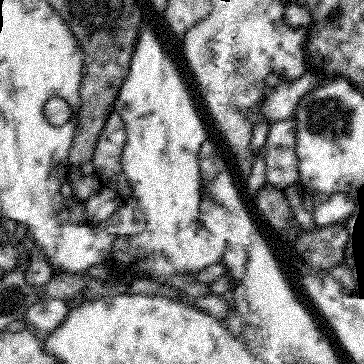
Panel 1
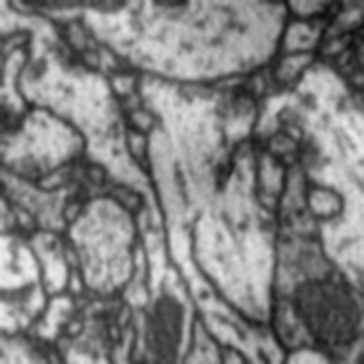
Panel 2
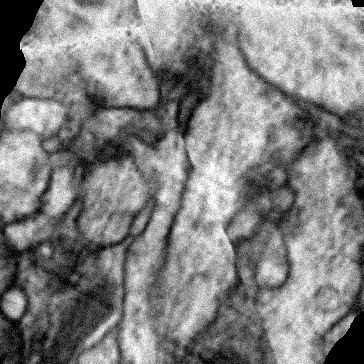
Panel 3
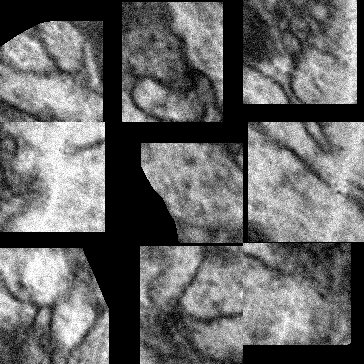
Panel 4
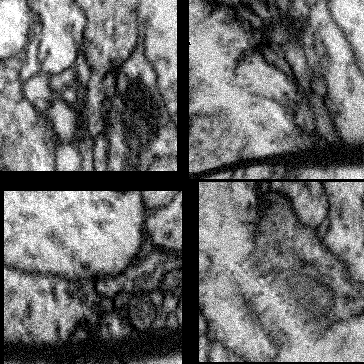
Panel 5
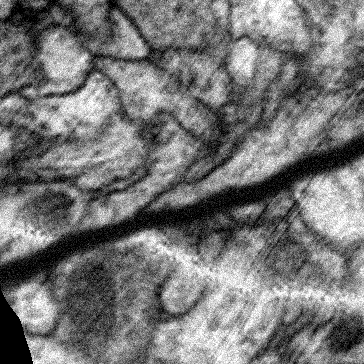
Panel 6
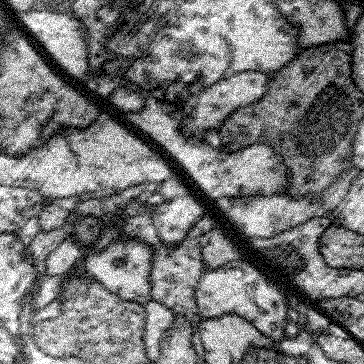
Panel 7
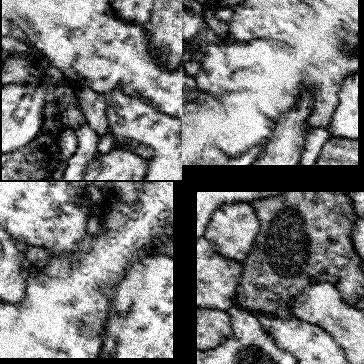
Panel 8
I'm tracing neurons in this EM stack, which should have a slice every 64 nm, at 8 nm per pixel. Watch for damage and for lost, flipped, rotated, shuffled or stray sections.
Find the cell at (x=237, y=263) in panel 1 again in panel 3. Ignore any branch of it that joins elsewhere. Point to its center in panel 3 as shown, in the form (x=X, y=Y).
(x=189, y=104)

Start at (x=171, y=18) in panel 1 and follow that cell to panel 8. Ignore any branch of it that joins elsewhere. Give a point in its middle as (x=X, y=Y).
(x=202, y=328)

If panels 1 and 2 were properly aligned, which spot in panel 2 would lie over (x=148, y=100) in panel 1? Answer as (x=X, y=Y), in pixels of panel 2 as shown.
(x=247, y=233)

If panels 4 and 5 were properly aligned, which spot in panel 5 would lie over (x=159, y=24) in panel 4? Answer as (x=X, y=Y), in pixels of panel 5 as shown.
(x=261, y=262)

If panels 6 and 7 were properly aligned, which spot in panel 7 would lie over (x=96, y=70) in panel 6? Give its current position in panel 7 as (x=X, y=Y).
(x=203, y=318)

